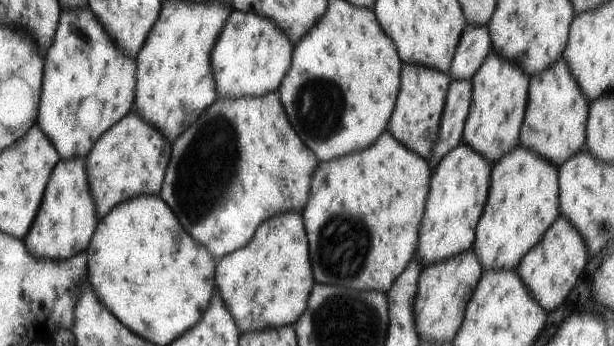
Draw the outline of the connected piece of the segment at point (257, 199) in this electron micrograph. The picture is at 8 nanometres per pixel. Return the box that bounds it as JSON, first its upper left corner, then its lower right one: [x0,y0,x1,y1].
[160,90,318,259]

